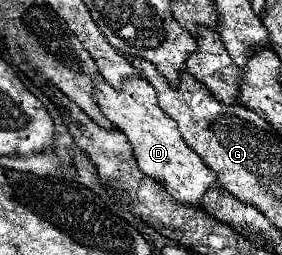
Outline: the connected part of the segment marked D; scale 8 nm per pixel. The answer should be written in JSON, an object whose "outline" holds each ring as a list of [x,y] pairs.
{"outline":[[[96,74],[92,98],[102,114],[130,140],[140,172],[158,180],[168,190],[168,194],[172,194],[172,198],[180,200],[182,204],[200,208],[202,194],[208,186],[216,184],[216,176],[212,176],[212,172],[202,164],[200,156],[192,154],[192,150],[184,144],[178,134],[178,124],[160,110],[156,90],[136,76],[128,76],[116,90],[100,74]]]}

